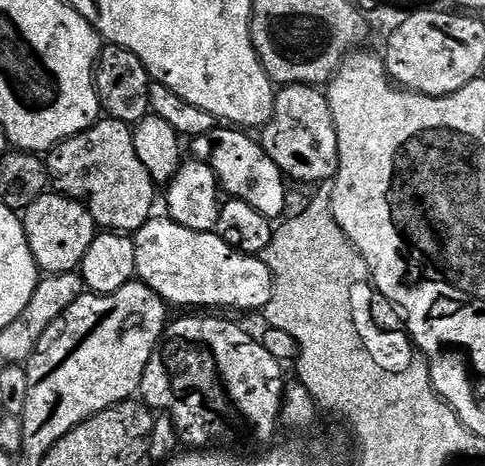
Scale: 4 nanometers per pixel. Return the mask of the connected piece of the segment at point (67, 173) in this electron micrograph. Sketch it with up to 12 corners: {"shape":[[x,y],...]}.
{"shape":[[100,117],[54,146],[50,189],[131,236],[157,187],[128,123]]}

